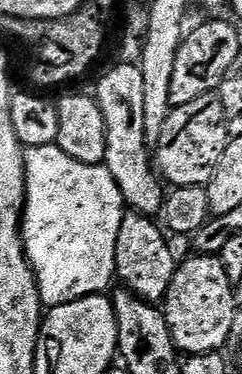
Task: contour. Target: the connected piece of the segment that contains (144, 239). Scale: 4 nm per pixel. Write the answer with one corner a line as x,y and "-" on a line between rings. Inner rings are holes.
128,210
121,220
120,233
116,240
115,273
123,278
125,287
132,290
139,298
149,302
165,299
171,286
172,276
177,270
178,256
175,256
161,230
153,223
151,217

